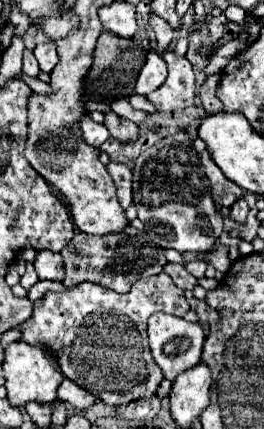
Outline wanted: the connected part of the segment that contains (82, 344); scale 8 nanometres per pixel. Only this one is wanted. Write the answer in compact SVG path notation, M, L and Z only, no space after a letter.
M165 272L137 280L127 294L81 282L65 292L47 292L33 306L33 316L19 324L21 340L55 352L65 378L113 406L151 398L163 380L163 372L147 348L149 316L155 312L185 316L189 312L183 290Z

